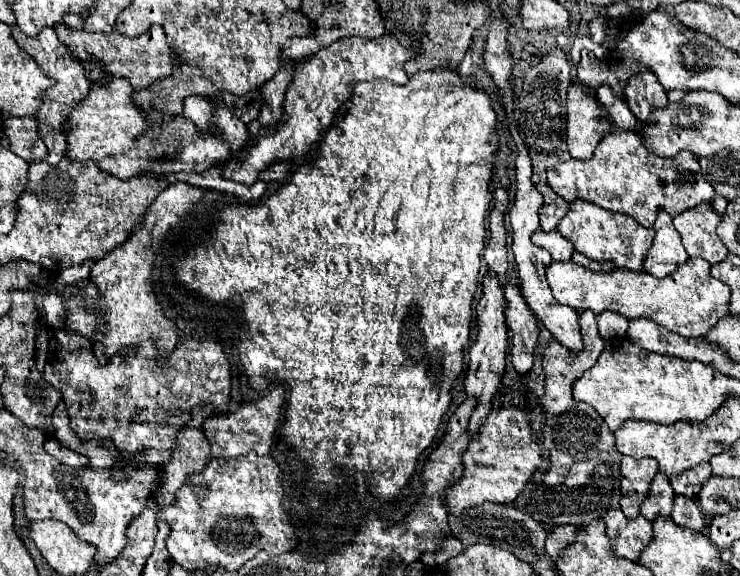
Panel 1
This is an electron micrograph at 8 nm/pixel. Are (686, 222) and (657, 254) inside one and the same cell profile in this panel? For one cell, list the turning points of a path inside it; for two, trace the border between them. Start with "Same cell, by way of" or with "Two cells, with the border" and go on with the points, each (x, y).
Two cells, with the border (673, 217), (674, 226), (680, 233), (682, 244), (689, 257)

